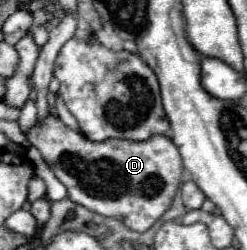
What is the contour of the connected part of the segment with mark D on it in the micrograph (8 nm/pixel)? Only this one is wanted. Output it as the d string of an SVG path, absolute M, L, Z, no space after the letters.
M48 113L24 135L28 143L42 153L44 161L64 183L68 197L74 203L84 205L86 209L100 215L120 219L134 231L148 231L170 207L182 183L182 157L178 153L178 147L166 135L152 135L146 141L90 141L82 133L64 125L52 113Z

